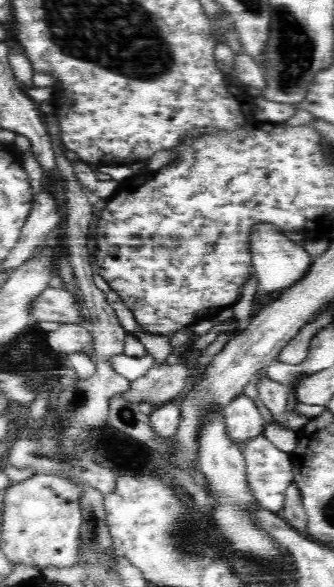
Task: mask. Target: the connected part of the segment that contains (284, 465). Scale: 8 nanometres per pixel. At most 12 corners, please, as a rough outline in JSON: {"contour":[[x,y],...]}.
{"contour":[[264,434],[245,442],[259,506],[280,514],[293,484],[289,453]]}

